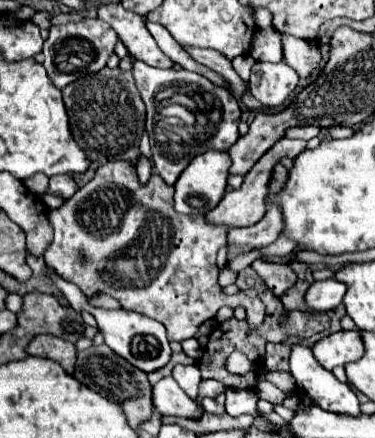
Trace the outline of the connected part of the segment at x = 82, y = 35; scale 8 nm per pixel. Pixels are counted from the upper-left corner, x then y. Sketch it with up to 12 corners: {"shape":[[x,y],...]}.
{"shape":[[107,22],[53,26],[43,44],[57,88],[105,68],[117,34]]}

